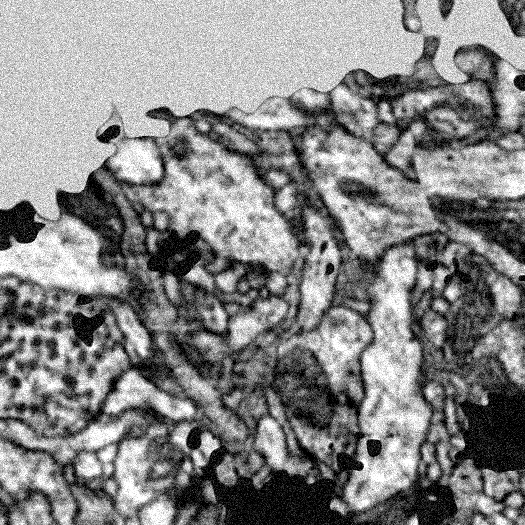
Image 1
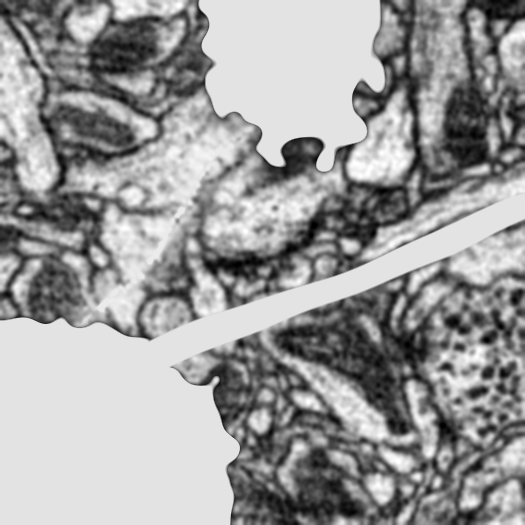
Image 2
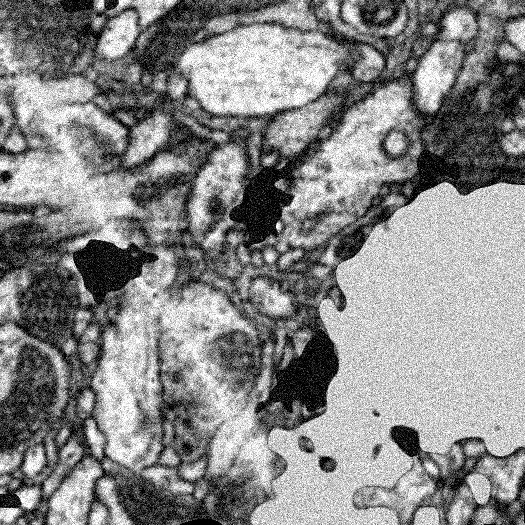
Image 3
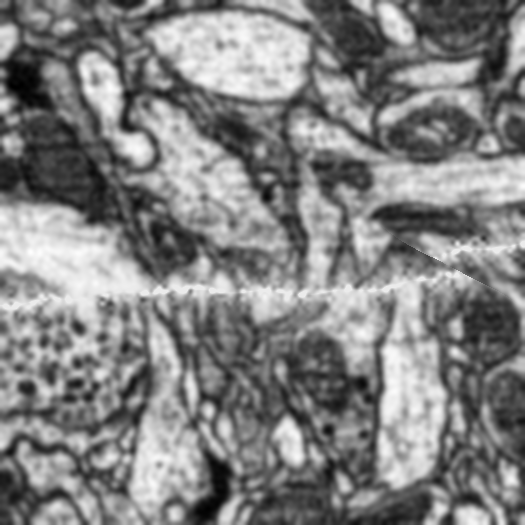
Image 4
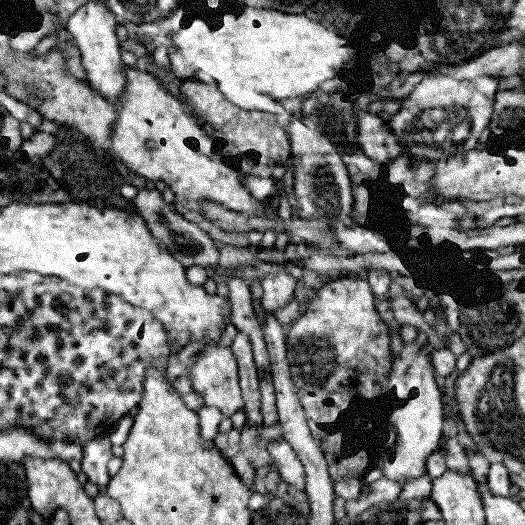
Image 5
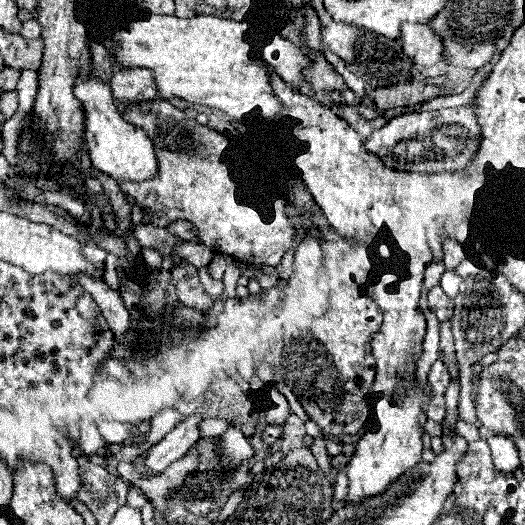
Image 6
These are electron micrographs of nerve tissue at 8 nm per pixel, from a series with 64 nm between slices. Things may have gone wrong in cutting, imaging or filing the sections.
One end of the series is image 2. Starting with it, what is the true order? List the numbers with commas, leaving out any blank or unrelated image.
2, 6, 1, 4, 3, 5

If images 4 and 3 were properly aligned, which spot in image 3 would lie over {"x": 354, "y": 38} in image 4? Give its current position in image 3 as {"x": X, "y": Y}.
{"x": 154, "y": 54}

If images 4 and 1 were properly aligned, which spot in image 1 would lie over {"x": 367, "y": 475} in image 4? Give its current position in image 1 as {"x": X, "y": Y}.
{"x": 349, "y": 484}

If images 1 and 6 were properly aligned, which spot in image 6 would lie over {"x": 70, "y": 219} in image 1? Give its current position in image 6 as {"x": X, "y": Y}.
{"x": 57, "y": 207}

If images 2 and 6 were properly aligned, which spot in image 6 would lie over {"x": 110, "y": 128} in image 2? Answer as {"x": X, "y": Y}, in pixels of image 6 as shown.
{"x": 405, "y": 149}

